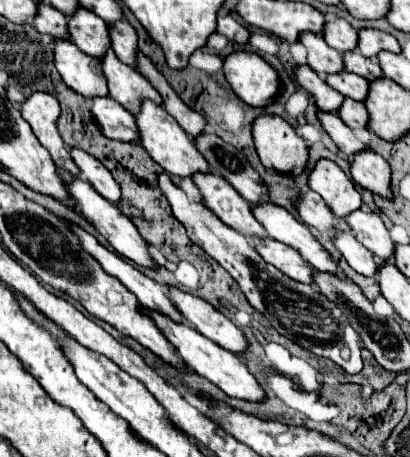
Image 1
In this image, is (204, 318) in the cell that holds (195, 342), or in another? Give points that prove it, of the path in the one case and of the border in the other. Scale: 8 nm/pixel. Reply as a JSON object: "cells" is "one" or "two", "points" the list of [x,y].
{"cells":"two","points":[[185,323],[188,323],[200,334],[212,340],[212,342],[216,342],[225,351],[238,355]]}

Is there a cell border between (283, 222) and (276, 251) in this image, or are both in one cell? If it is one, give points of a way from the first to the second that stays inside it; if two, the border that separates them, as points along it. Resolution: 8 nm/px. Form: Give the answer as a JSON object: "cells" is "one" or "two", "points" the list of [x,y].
{"cells":"two","points":[[268,237],[273,238],[278,242],[282,242],[282,244],[287,244],[288,246],[295,248],[315,268],[316,271]]}

